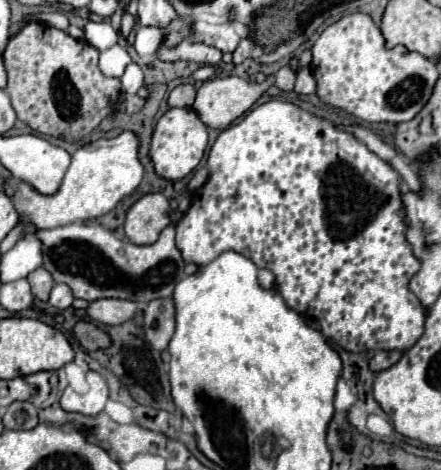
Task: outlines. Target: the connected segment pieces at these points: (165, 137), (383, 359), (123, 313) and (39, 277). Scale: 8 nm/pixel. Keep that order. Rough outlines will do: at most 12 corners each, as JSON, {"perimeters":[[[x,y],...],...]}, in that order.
{"perimeters":[[[190,107],[154,127],[150,159],[160,177],[186,177],[204,157],[208,129]],[[378,351],[370,359],[374,373],[398,363],[402,351]],[[98,299],[88,317],[102,325],[122,325],[134,317],[134,301]],[[44,267],[36,269],[36,297],[48,301],[52,275]]]}

